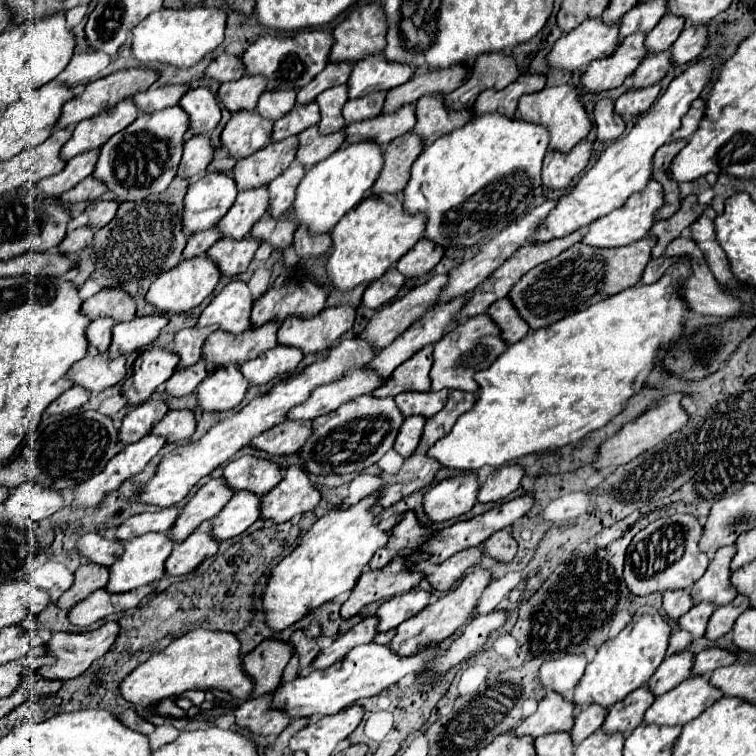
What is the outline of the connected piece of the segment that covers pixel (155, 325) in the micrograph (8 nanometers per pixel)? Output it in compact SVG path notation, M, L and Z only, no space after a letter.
M147 315L137 317L127 323L117 323L113 327L113 341L109 347L109 357L125 355L127 351L137 351L155 341L159 331L169 323L165 315Z

